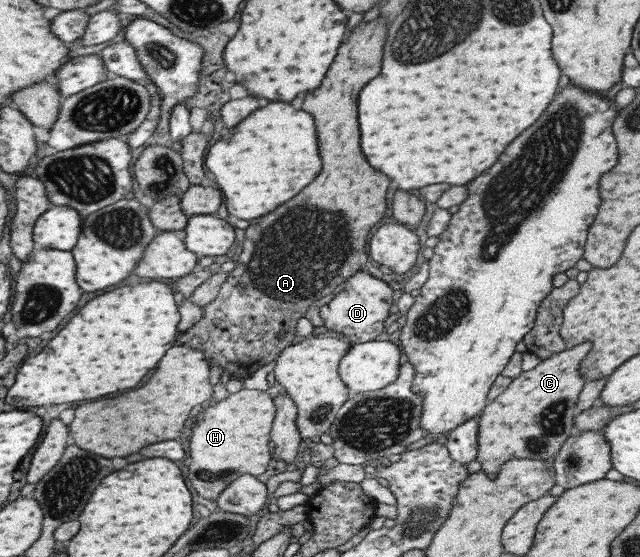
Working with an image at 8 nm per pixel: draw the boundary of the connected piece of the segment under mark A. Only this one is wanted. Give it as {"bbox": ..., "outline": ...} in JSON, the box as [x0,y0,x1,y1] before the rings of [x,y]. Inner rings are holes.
{"bbox":[177,16,389,380],"outline":[[[383,16],[369,22],[359,22],[353,32],[349,32],[347,40],[343,40],[343,44],[337,48],[337,54],[321,86],[313,92],[307,92],[303,100],[303,110],[313,116],[317,126],[317,146],[323,162],[321,174],[317,174],[317,178],[313,178],[313,182],[305,190],[277,206],[273,212],[265,214],[265,218],[253,218],[248,222],[249,226],[243,231],[245,237],[241,252],[234,261],[235,267],[226,273],[217,296],[203,307],[200,324],[179,336],[177,344],[202,350],[209,364],[219,367],[221,372],[226,370],[230,377],[243,380],[271,360],[275,360],[281,350],[291,345],[291,340],[295,338],[293,328],[297,319],[303,316],[310,303],[327,296],[335,286],[370,262],[369,256],[365,254],[365,240],[371,228],[381,220],[385,212],[385,194],[389,178],[373,170],[359,150],[355,102],[357,92],[379,74],[381,50],[387,32],[385,24]],[[280,329],[285,332],[283,337],[278,339],[276,334]]]}

